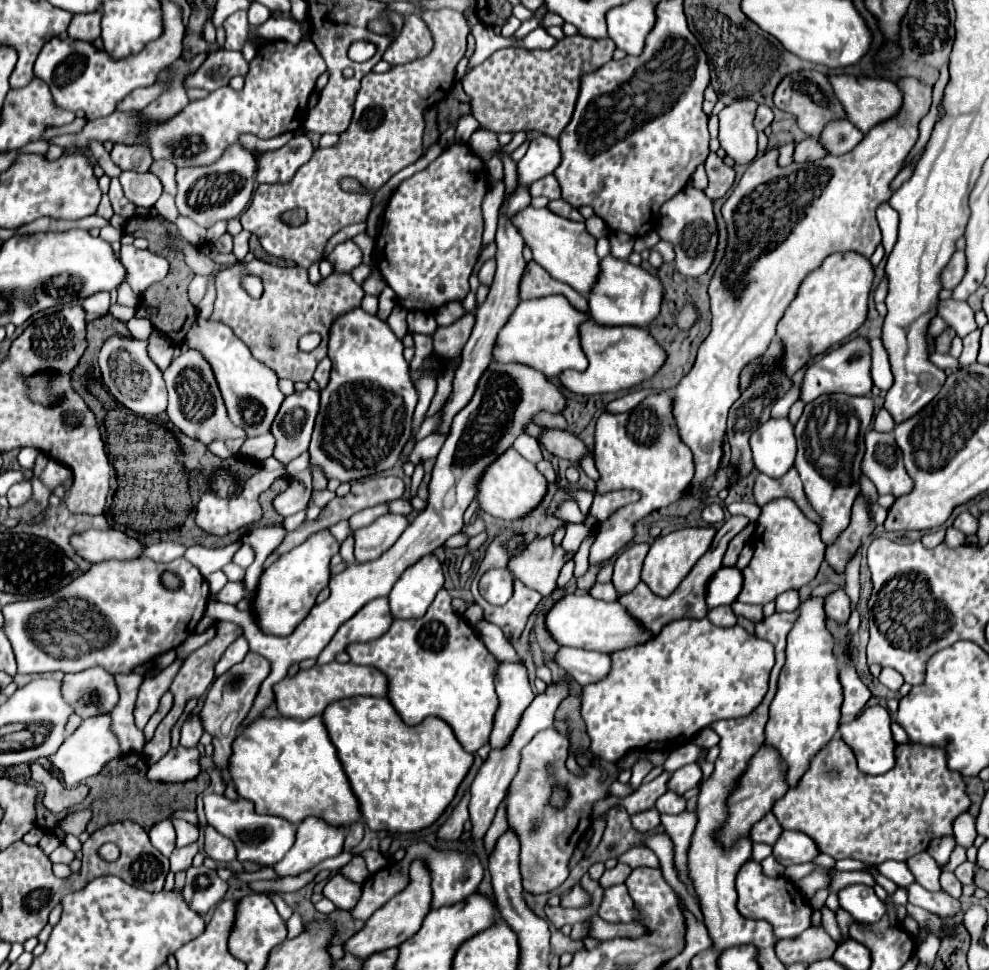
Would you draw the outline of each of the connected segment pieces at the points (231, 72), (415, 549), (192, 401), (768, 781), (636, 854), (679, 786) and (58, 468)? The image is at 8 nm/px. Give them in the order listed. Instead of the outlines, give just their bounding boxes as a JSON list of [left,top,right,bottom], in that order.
[[186,50,248,90],[206,362,564,726],[164,350,242,444],[720,746,788,846],[618,846,658,868],[668,764,702,794],[39,459,72,491]]

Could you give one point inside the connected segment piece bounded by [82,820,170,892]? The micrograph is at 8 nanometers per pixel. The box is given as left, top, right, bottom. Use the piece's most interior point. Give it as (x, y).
(140, 865)

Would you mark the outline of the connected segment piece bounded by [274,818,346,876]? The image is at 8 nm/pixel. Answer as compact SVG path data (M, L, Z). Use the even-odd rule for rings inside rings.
M306 818L298 824L296 842L290 852L274 866L278 876L296 876L326 858L334 858L344 848L346 828L326 826L322 818Z

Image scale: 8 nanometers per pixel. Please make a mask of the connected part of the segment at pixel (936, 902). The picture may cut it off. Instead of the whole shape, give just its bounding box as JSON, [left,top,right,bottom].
[908,882,962,918]

